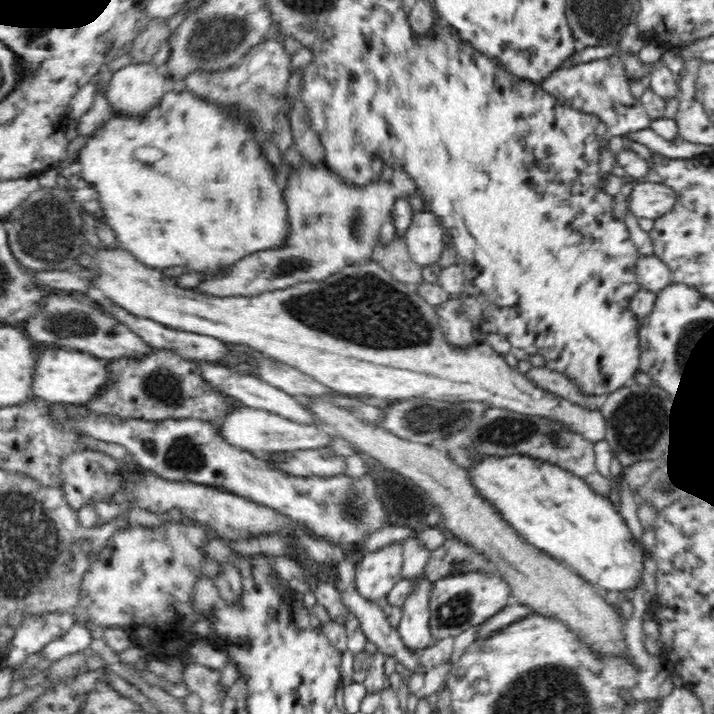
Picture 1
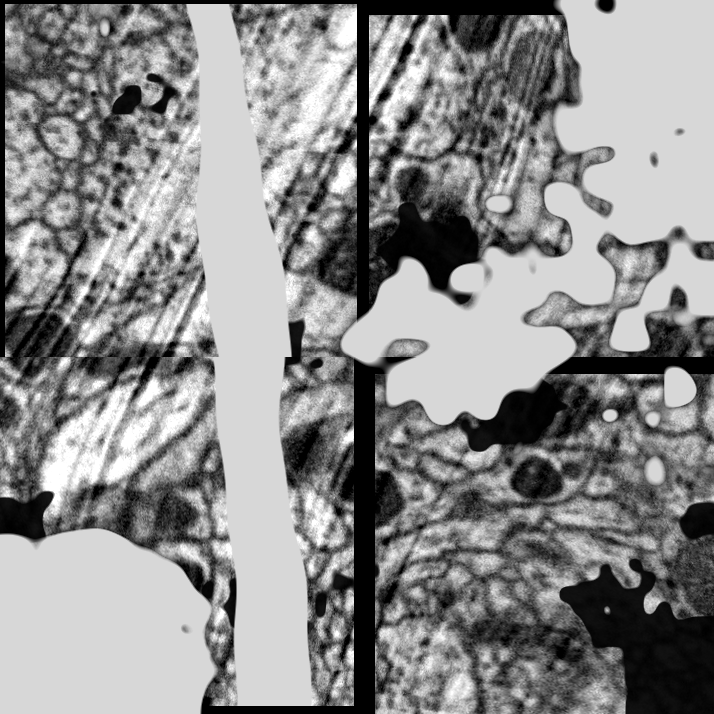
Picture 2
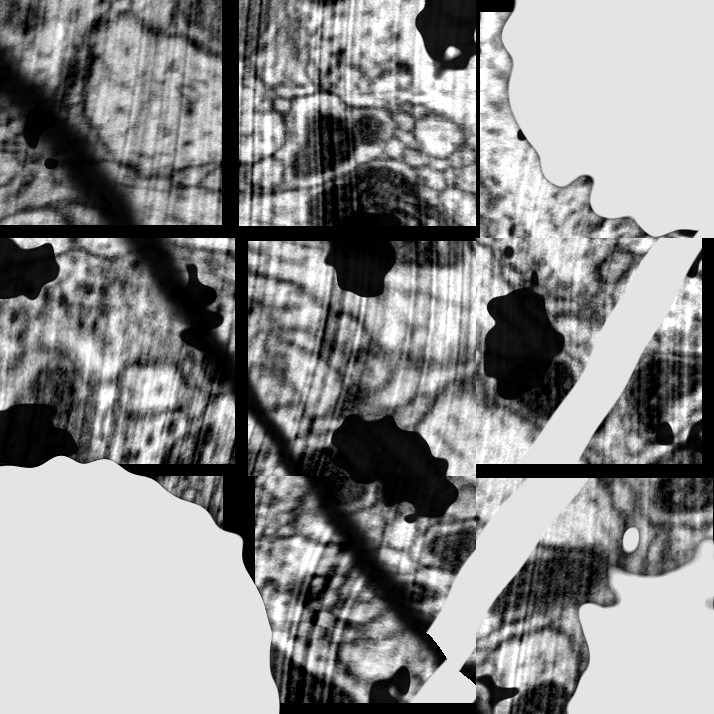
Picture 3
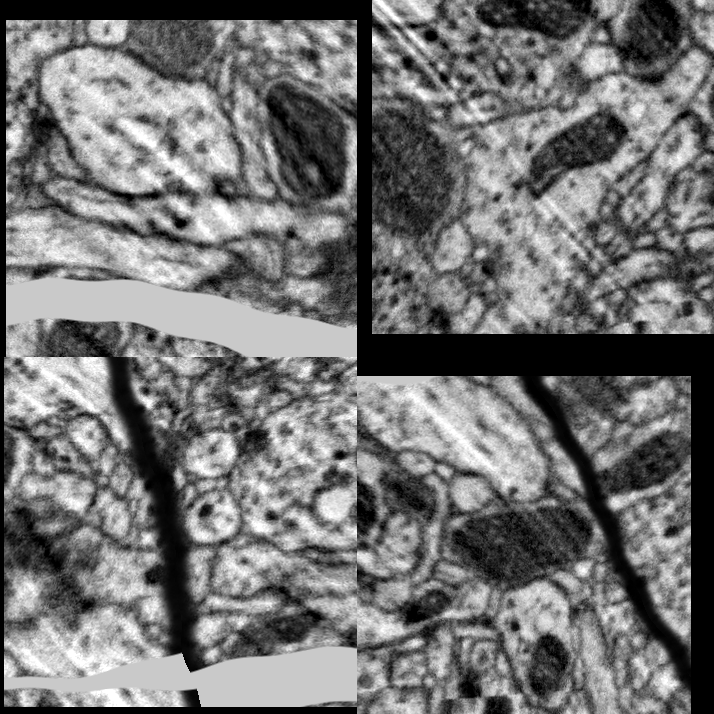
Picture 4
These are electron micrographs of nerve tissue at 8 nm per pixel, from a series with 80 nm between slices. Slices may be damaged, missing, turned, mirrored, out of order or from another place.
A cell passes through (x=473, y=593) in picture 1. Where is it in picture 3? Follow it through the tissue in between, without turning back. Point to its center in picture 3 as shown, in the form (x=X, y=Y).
(x=434, y=590)

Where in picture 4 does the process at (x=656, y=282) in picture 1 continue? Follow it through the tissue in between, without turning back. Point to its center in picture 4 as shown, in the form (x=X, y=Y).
(x=213, y=518)

